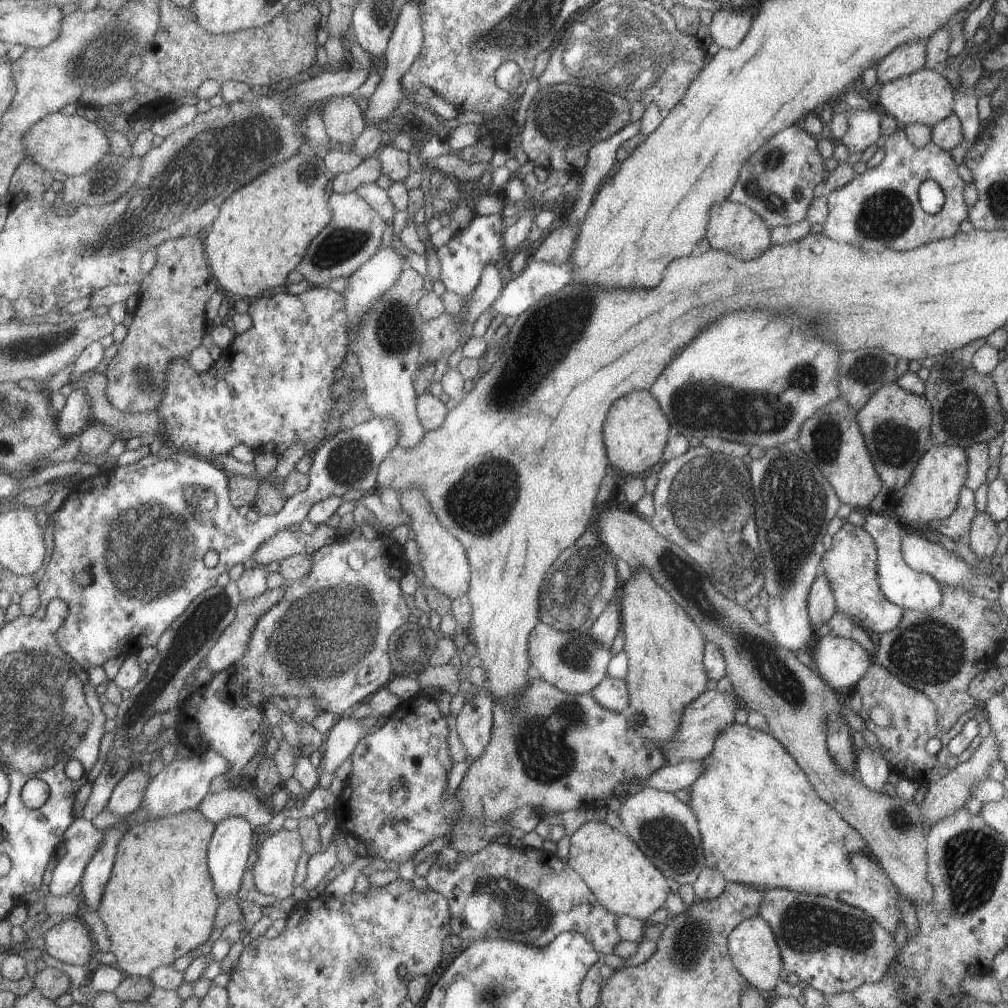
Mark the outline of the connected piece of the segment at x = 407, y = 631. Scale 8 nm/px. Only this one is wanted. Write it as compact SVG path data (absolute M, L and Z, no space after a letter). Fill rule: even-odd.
M424 621L407 622L396 628L388 638L388 655L394 674L417 676L429 664L437 635Z

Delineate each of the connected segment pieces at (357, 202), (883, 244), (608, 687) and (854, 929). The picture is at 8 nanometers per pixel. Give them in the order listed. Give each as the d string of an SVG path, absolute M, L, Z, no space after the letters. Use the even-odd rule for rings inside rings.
M355 191L332 193L328 198L332 220L317 233L309 245L298 270L315 287L325 286L330 280L349 277L380 248L382 236L388 231L387 224Z
M903 127L884 138L884 157L881 163L872 169L867 169L860 175L856 175L845 186L826 192L824 195L827 203L827 216L822 222L822 232L824 237L832 241L845 243L852 247L857 247L864 253L880 253L882 250L908 251L917 249L925 243L948 239L959 232L959 224L968 218L968 210L961 192L965 183L957 175L955 162L951 159L949 151L943 150L929 142L923 148L915 148L905 136ZM926 180L934 180L943 191L944 205L939 212L927 214L919 204L918 186Z
M603 677L589 694L607 710L626 713L628 710L628 686L624 679Z
M784 888L767 889L762 894L758 915L773 931L783 975L801 986L819 990L825 997L853 992L863 983L877 982L897 950L893 934L864 910L838 901L835 896L815 896Z

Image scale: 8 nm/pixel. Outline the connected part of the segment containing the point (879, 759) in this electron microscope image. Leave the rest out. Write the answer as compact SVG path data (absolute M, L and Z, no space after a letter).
M867 746L862 752L855 751L855 776L869 790L879 793L890 772L888 762L880 752L872 752Z

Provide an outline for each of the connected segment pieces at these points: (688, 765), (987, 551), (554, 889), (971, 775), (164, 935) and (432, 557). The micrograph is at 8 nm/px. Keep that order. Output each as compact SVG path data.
M701 761L667 762L646 779L646 786L658 791L673 793L687 788L702 773Z
M984 512L977 513L971 519L967 545L970 555L975 555L981 563L994 557L998 538L995 523L992 523Z
M491 841L487 846L484 846L475 854L459 857L457 852L453 849L443 846L436 856L435 863L429 867L424 879L429 889L437 891L446 898L450 910L450 934L457 935L461 940L473 942L477 939L505 939L508 941L515 941L516 943L525 943L531 946L542 947L548 942L551 942L560 932L577 931L590 940L597 954L601 953L602 955L612 953L613 947L620 941L615 928L614 916L597 902L597 899L593 896L589 887L581 880L581 877L576 872L573 872L573 869L568 863L563 864L555 852L550 853L549 851L544 851L542 848L537 850L525 847L516 848L509 844L498 844L496 841Z
M993 733L987 734L980 745L971 753L968 761L959 763L953 767L945 776L935 782L930 782L925 789L925 795L918 804L920 815L924 819L923 833L926 833L941 817L950 815L953 811L961 809L965 799L970 797L969 787L979 779L988 777L988 768L993 761L998 759L998 748Z
M199 809L186 810L185 812L166 817L147 819L143 820L143 822L136 821L120 840L113 876L107 885L104 901L97 913L110 932L111 950L117 958L115 965L123 970L125 974L149 977L156 968L172 965L179 957L197 951L197 947L207 942L209 936L213 934L215 917L221 901L215 892L214 882L208 865L208 848L216 832L216 825Z
M405 489L397 493L397 498L401 509L408 516L407 526L414 535L413 540L418 548L419 566L423 570L425 584L444 594L450 601L465 595L470 579L470 566L463 545L440 525L420 490Z

